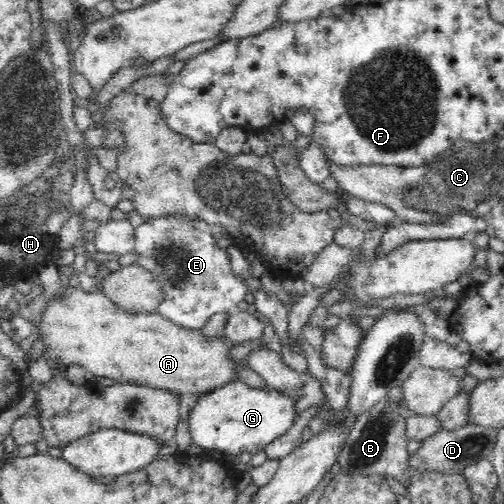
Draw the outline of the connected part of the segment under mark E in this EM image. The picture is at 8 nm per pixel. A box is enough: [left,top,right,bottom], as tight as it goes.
[134,215,250,329]

